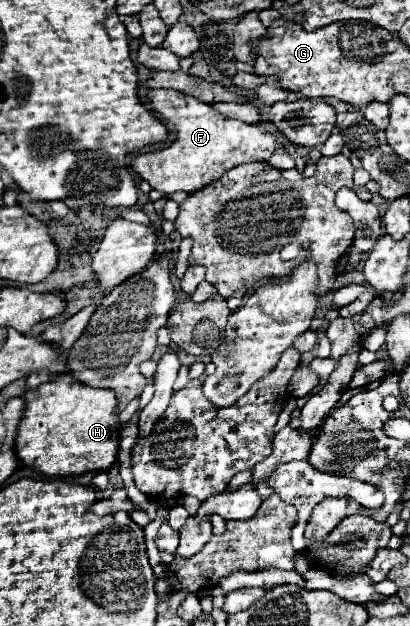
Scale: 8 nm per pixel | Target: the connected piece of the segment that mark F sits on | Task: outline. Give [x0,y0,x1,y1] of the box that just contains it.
[130,89,276,195]

